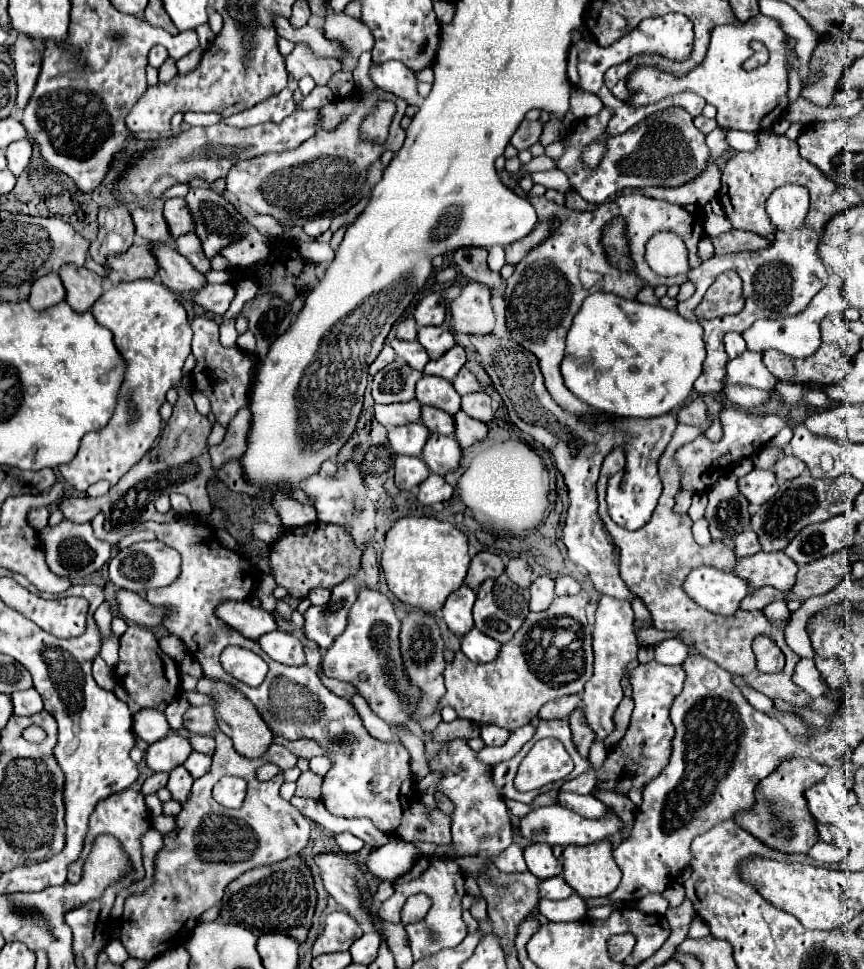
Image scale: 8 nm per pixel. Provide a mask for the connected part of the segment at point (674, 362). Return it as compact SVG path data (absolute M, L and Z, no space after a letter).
M597 292L585 298L569 328L561 374L565 378L565 386L597 412L621 418L655 418L683 408L693 392L693 382L701 376L703 360L703 328L697 322L685 320L675 310L667 310L663 306L641 304L637 300L623 300L615 294Z

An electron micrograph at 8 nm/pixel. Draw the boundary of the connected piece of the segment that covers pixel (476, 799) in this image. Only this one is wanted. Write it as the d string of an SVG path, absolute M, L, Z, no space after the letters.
M465 740L449 742L441 754L429 758L431 770L443 770L445 776L439 782L437 790L445 792L453 804L453 844L455 856L453 860L461 866L467 876L477 876L491 864L491 856L503 852L513 842L509 810L505 806L503 796L497 792L491 776L487 774L487 764L477 760L477 754L467 746Z

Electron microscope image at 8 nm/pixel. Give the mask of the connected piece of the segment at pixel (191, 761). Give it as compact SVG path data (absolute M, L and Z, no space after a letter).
M191 752L191 756L185 760L183 766L189 768L189 774L193 778L201 778L211 768L211 756L201 754L201 752Z

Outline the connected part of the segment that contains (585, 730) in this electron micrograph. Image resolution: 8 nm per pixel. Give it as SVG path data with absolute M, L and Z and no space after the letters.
M579 706L579 710L575 714L569 716L569 724L571 724L571 730L573 730L573 736L575 736L575 746L579 750L581 756L589 756L589 746L591 742L595 740L595 734L593 730L587 726L585 722L585 714L583 714L583 708Z

